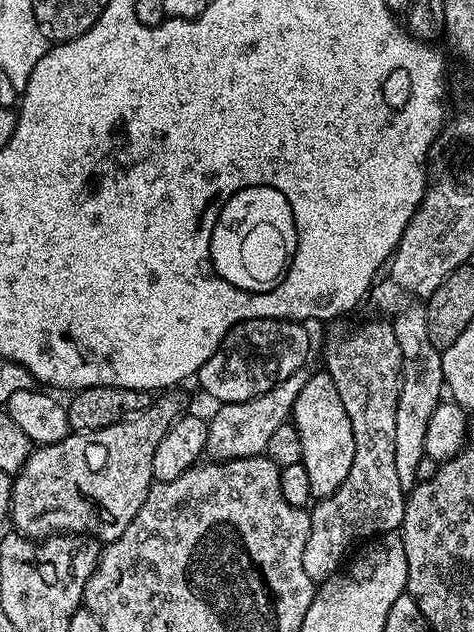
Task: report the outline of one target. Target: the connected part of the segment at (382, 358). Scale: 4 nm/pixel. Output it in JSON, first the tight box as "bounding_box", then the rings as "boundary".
{"bounding_box":[301,322,407,585],"boundary":[[[381,322],[385,323],[365,323],[355,328],[346,339],[339,340],[330,349],[324,363],[331,381],[335,381],[335,389],[339,389],[339,401],[343,401],[343,409],[347,409],[347,417],[351,417],[355,457],[351,461],[351,473],[347,473],[343,485],[339,485],[339,489],[325,499],[316,500],[309,511],[311,533],[307,533],[307,545],[301,560],[307,577],[311,577],[317,585],[324,583],[346,562],[350,554],[349,546],[356,539],[369,541],[396,532],[403,521],[407,491],[399,485],[399,472],[395,470],[395,405],[401,388],[401,354],[392,322]]]}

